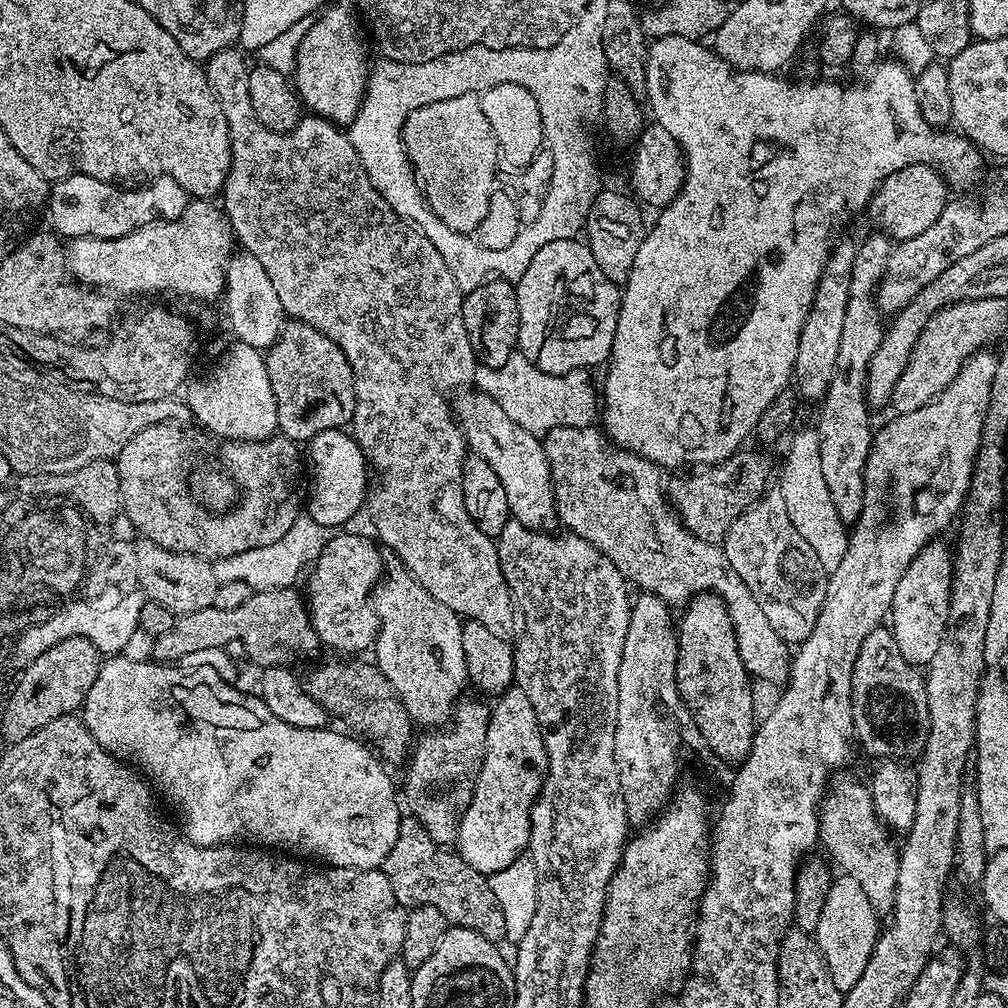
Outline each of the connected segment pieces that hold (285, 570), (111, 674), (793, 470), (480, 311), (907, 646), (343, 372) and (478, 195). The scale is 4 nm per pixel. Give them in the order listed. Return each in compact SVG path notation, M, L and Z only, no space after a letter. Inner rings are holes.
M301 514L290 526L290 530L269 546L252 547L240 554L230 555L224 559L214 560L212 569L218 584L228 582L244 582L251 591L265 592L266 590L293 587L298 574L315 563L326 543L326 530L314 522L311 516Z
M112 654L101 663L98 678L94 678L94 686L90 686L90 694L86 694L82 719L90 734L109 754L139 769L154 785L155 791L159 795L161 792L176 807L175 819L178 824L180 819L179 827L182 829L182 835L190 843L203 848L235 844L259 846L264 850L279 850L281 853L295 854L300 858L321 856L324 859L321 861L325 865L334 868L380 868L386 854L390 854L390 846L394 846L394 838L398 838L402 808L398 803L397 785L396 788L392 785L392 780L388 777L389 769L377 759L373 749L351 735L343 736L340 732L331 732L331 727L328 726L322 728L290 726L290 722L282 722L282 718L274 718L274 714L270 714L270 706L266 706L266 702L261 700L259 695L247 696L236 688L238 687L235 683L224 681L212 668L181 671L179 667L169 666L164 662L130 662L123 654Z
M808 426L801 432L793 431L788 444L788 457L784 460L784 481L778 484L784 494L786 510L790 522L794 522L794 530L808 528L808 537L814 554L824 552L824 560L832 560L834 552L840 552L840 536L846 531L846 525L838 518L838 510L834 504L824 504L826 478L822 478L822 458L820 457L820 436L815 427Z
M493 278L477 283L477 288L464 297L462 318L466 326L466 338L474 350L477 361L490 368L502 366L512 353L517 351L520 339L520 319L518 318L518 298L516 285L511 280Z
M929 542L917 556L912 557L906 574L894 590L894 602L890 613L890 627L902 650L902 658L913 666L926 666L938 651L944 627L948 625L948 603L952 593L953 553L940 542Z
M289 319L280 329L272 347L267 349L264 361L266 374L270 376L270 387L274 390L279 435L285 436L287 440L311 442L315 436L326 430L344 430L351 425L354 414L354 378L350 362L346 362L346 354L342 354L342 350L333 340L326 338L326 334L314 330L314 326L303 324L300 320Z
M461 96L460 100L430 102L430 106L422 106L410 113L404 123L404 150L408 153L408 160L412 163L432 213L443 223L456 224L456 228L472 228L472 224L484 216L488 188L498 180L498 162L492 156L492 133L488 132L488 124L484 124L484 117L480 116L479 104L472 96Z

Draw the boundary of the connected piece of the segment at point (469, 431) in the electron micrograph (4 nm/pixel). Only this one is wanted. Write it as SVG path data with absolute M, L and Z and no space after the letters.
M464 390L457 396L460 397L454 400L454 415L465 445L471 455L486 458L494 474L498 474L498 482L502 482L502 490L506 490L509 517L533 530L551 529L552 520L554 524L557 519L556 499L541 437L518 426L498 402L484 392Z

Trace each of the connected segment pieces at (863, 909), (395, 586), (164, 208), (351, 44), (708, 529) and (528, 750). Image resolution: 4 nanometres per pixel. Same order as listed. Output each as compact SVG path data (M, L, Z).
M837 875L826 897L826 906L822 910L814 939L840 992L848 993L854 982L862 978L862 972L866 970L866 964L870 962L872 951L876 948L876 923L878 917L870 906L870 898L866 898L866 890L862 890L862 886L858 886L852 876Z
M406 570L399 571L381 579L370 597L377 621L376 642L372 647L374 663L392 684L413 723L419 727L422 725L422 728L440 728L451 719L455 704L461 699L462 690L468 684L468 671L462 649L463 621L445 603L438 602L430 595Z
M67 176L51 185L46 201L46 213L51 231L64 238L73 236L97 236L113 240L130 234L135 228L146 226L155 220L173 220L186 210L190 199L186 190L169 176L157 176L143 186L123 187L93 176Z
M331 4L311 21L298 46L294 87L301 105L309 113L323 116L337 126L347 126L358 114L368 91L370 63L363 42L356 37L358 16L353 5Z
M744 448L720 464L707 465L693 471L696 473L689 477L684 476L688 474L677 475L680 477L668 484L668 496L677 515L696 537L711 544L721 545L734 520L764 495L768 486L766 480L769 468L762 455L750 451L750 448Z
M507 688L491 705L482 770L476 779L476 789L470 806L460 819L460 833L456 836L455 847L458 849L458 855L467 864L474 866L474 870L485 874L506 870L510 862L525 855L532 829L532 807L538 798L540 787L544 785L544 775L547 772L546 746L542 742L534 706L530 706L530 698L526 698L526 694L522 694L520 688Z

